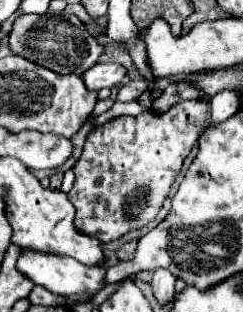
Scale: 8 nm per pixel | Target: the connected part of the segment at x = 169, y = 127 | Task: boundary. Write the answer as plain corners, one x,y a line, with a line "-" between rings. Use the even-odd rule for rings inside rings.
194,99
182,101
162,115
148,111
138,117
118,117
98,125
88,135
84,153
74,167
76,179
68,193
76,207
74,227
84,235
110,243
132,229
148,225
160,211
184,159
196,145
206,109
206,99

